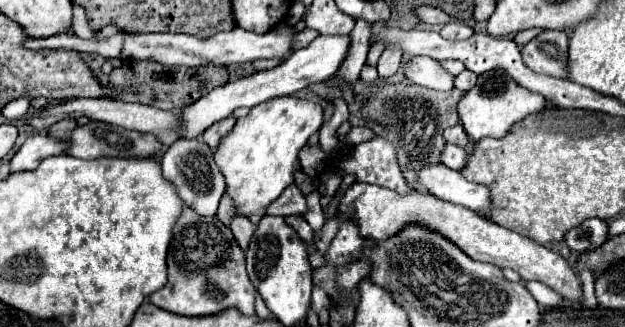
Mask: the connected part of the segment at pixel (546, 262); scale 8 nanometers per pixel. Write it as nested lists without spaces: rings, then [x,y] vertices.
[[[354,182],[340,196],[338,214],[352,218],[358,224],[360,236],[374,238],[374,240],[386,240],[388,236],[398,234],[400,230],[404,230],[404,226],[410,226],[410,224],[428,226],[428,230],[436,230],[436,232],[444,234],[452,244],[460,246],[472,260],[488,262],[498,268],[512,268],[524,280],[538,280],[538,282],[554,288],[564,300],[574,300],[574,302],[582,300],[580,278],[560,254],[552,252],[550,248],[546,248],[542,244],[532,242],[530,238],[520,236],[514,230],[502,228],[502,226],[478,216],[476,212],[472,212],[468,208],[434,198],[432,194],[424,194],[418,190],[414,190],[410,194],[396,194],[394,190],[388,190],[384,186]]]

